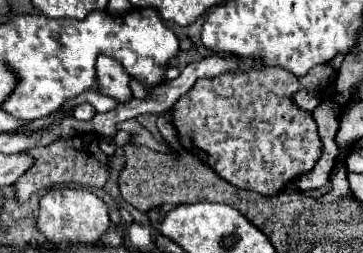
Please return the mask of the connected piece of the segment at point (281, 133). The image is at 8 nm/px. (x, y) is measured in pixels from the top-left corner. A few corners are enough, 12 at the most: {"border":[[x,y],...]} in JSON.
{"border":[[284,69],[198,79],[180,143],[222,179],[280,193],[322,153]]}

